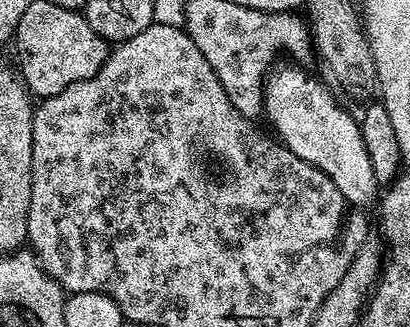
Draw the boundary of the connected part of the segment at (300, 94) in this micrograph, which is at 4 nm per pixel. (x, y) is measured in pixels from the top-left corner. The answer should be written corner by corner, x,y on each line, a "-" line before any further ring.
287,65
291,66
272,69
263,88
265,116
275,125
278,141
287,146
293,156
325,172
325,176
337,184
337,192
341,192
352,206
367,208
371,201
371,205
376,201
377,183
373,166
369,164
369,152
365,152
365,140
361,140
356,115
351,115
331,95
325,83
318,82
298,65

